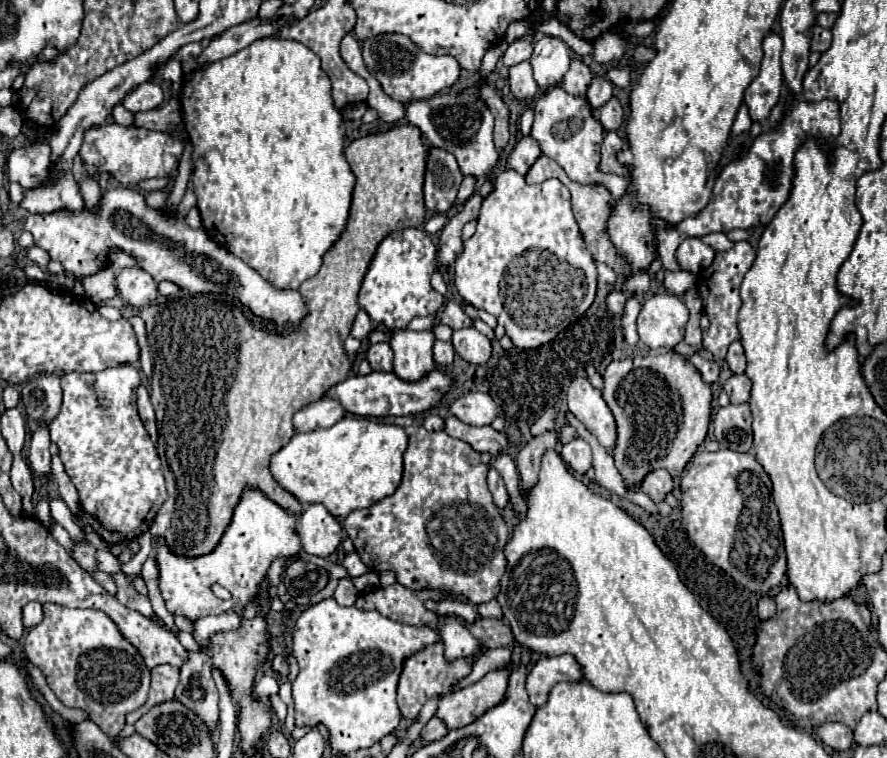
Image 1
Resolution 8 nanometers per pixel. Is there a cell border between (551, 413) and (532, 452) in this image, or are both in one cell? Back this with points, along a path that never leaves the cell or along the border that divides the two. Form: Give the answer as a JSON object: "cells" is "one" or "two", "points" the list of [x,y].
{"cells":"two","points":[[533,438],[535,438],[536,436],[541,436],[549,431],[555,430]]}

